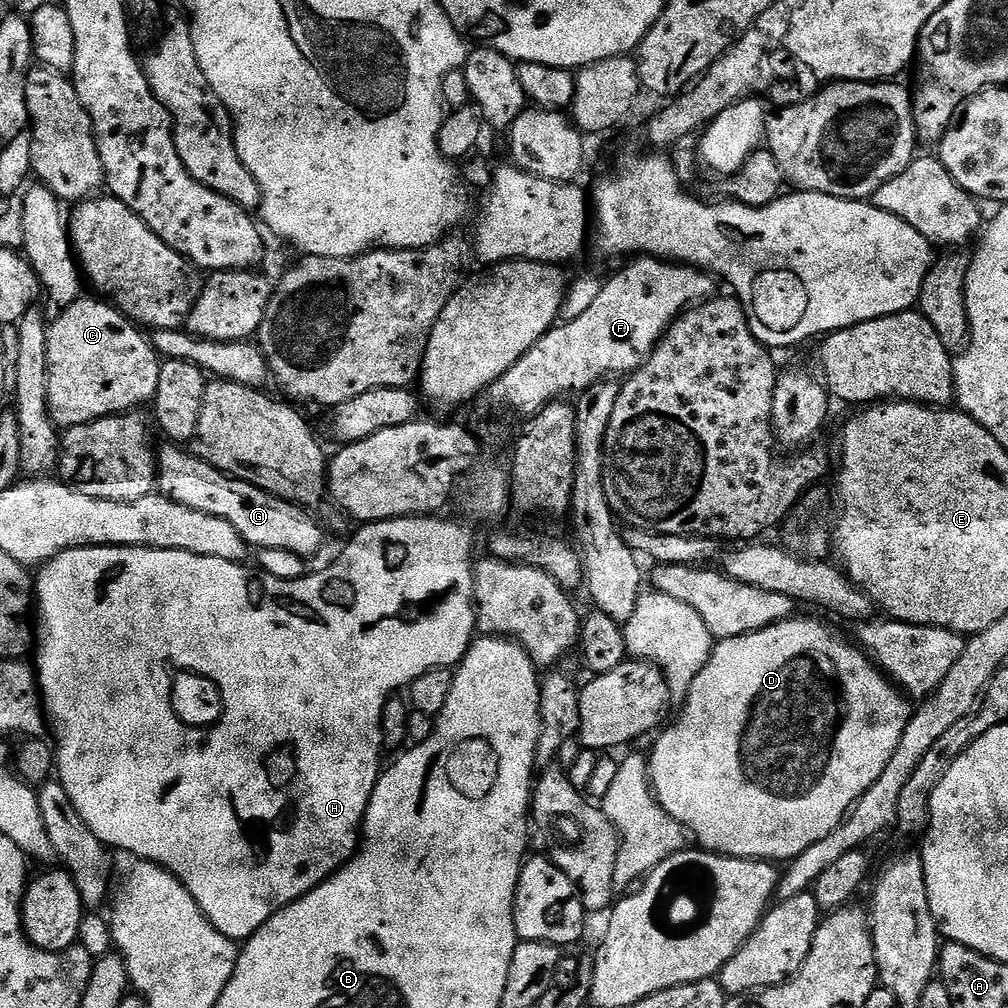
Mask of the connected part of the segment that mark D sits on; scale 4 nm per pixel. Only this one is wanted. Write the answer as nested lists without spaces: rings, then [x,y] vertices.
[[[799,618],[783,620],[777,624],[766,626],[757,632],[742,634],[741,636],[730,638],[729,640],[719,641],[719,643],[713,647],[708,661],[704,663],[704,668],[697,673],[696,677],[692,680],[692,684],[686,689],[686,695],[688,695],[688,697],[684,700],[684,709],[681,710],[680,717],[657,738],[656,745],[652,748],[652,757],[647,757],[646,763],[648,766],[650,787],[656,799],[659,800],[660,805],[680,824],[681,828],[687,830],[689,833],[696,832],[696,840],[700,843],[697,845],[699,845],[701,849],[718,852],[721,856],[742,856],[745,860],[766,860],[769,862],[781,862],[780,860],[784,860],[784,862],[791,862],[796,856],[802,854],[804,850],[811,846],[812,843],[816,843],[819,839],[830,834],[842,821],[844,815],[850,811],[852,805],[856,803],[856,800],[859,799],[882,774],[887,762],[889,762],[891,758],[891,754],[893,754],[897,744],[899,744],[899,738],[901,738],[903,730],[905,726],[907,726],[910,715],[910,707],[908,708],[907,704],[909,701],[897,691],[892,681],[868,659],[867,655],[865,655],[859,647],[853,646],[853,648],[851,648],[846,641],[839,640],[826,625],[819,624],[816,620],[799,620]]]

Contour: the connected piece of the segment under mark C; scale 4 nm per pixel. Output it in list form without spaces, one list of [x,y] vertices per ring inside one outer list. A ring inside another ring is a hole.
[[[81,298],[75,300],[66,311],[60,313],[48,324],[48,415],[51,416],[52,423],[60,430],[73,428],[103,416],[118,416],[122,412],[139,409],[141,407],[139,404],[144,404],[147,400],[148,404],[155,397],[158,390],[162,360],[161,357],[157,356],[156,349],[152,347],[149,337],[139,327],[134,326],[132,321],[125,318],[121,312],[117,311],[111,303],[105,302],[100,298],[95,299],[87,300],[87,298]]]

